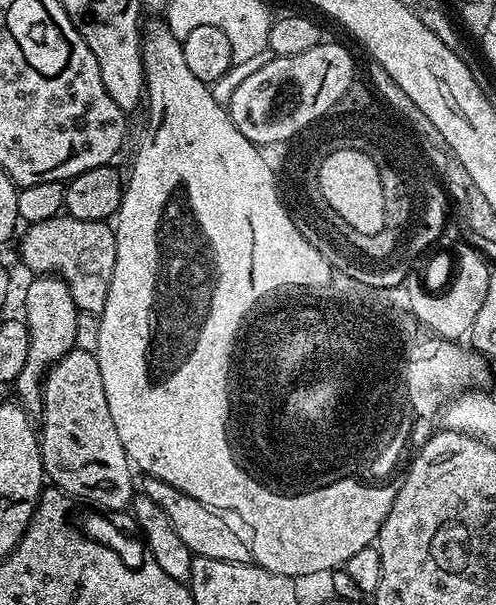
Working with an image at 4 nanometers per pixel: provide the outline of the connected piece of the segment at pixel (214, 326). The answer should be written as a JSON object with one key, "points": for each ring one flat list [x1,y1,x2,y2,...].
{"points":[[159,19,159,21,151,21,142,26,141,29,141,76,143,79,143,84,145,86,145,105,147,101,147,117,151,120,151,137,147,137,139,145,139,150,135,153,135,162,131,165,131,177,126,178,125,188,123,190,123,202,119,205,119,211,115,214,113,218,113,228,115,230,115,242,117,243,117,263,113,263,113,279,109,279,109,299,105,299,105,307,103,312,98,314,99,319,99,338,97,339,97,347,93,350,95,358,99,360,99,366,101,367,101,383,105,383,105,399,109,403,109,415,113,415,113,427,117,427,117,439,121,439,121,447,125,447,127,452,127,460,131,462,132,466,136,470,140,469,140,474,146,475,148,477,156,477,161,479,165,483,169,483,173,487,177,487,181,491,185,491,185,495,193,495,193,499,197,499,201,503,205,503,210,509,216,511,226,511,229,508,229,499,239,495,243,499,253,499,257,503,257,513,253,519,249,519,249,524,245,526,246,532,251,532,251,537,249,536,249,544,251,547,251,555,254,564,261,566,265,571,270,573,276,573,282,577,290,577,292,579,303,575,310,575,315,571,334,571,338,570,340,567,346,566,349,559,353,559,353,555,357,555,357,551,361,551,361,547,372,544,378,538,381,527,385,523,385,519,389,515,389,511,393,507,393,499,395,496,386,488,385,486,377,486,373,484,355,484,350,483,330,483,329,487,316,494,312,494,311,497,300,497,294,499,285,499,284,496,279,496,278,499,275,496,271,496,266,491,260,491,259,485,254,485,247,477,242,477,237,475,235,470,235,465,233,465,230,459,223,451,219,451,219,393,225,391,225,383,227,381,227,376,222,368,222,350,224,344,229,337,229,331,231,330,231,325,237,323,237,315,240,313,245,303,250,303,251,300,256,300,259,297,259,293,267,293,268,287,273,287,274,285,287,285,289,279,301,279,302,281,315,281,320,277,325,266,328,265,326,258,323,257,321,251,314,249,309,242,306,241,305,236,301,235,297,228,290,227,288,221,285,220,283,212,277,209,277,203,275,202,274,187,269,187,269,174,267,174,267,163,262,165,259,159,263,155,260,146,255,145,249,139,245,139,245,135,241,135,241,131,237,131,237,127,233,123,230,112,218,101,215,96,211,93,211,85,208,82,197,79,197,75,193,75,193,71,189,71,189,66,185,63,185,51,183,50,183,42,180,38,173,35,173,31,169,31,166,20]]}

